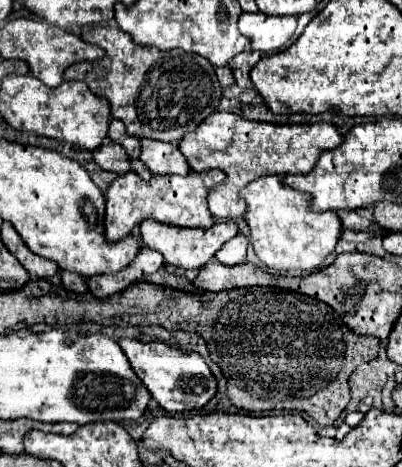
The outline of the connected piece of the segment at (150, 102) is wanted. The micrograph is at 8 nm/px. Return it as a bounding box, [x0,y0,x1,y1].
[64,24,222,140]

